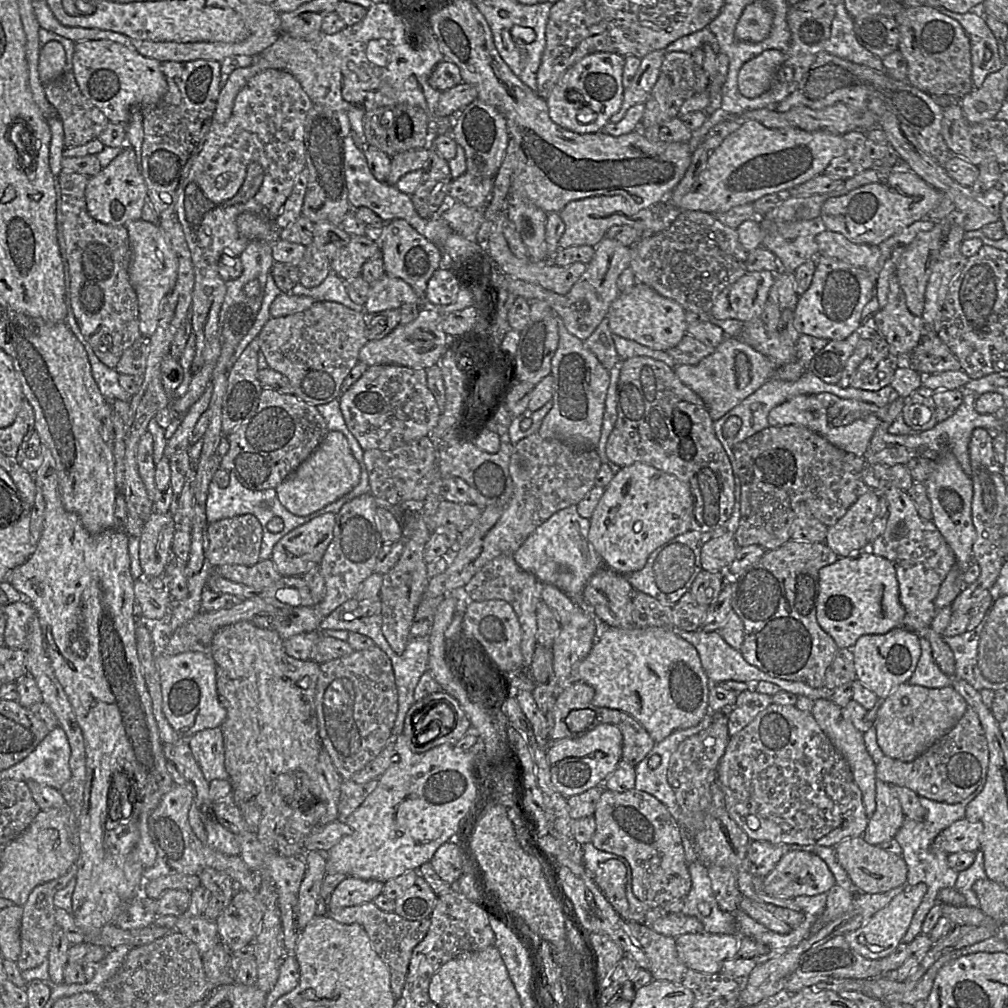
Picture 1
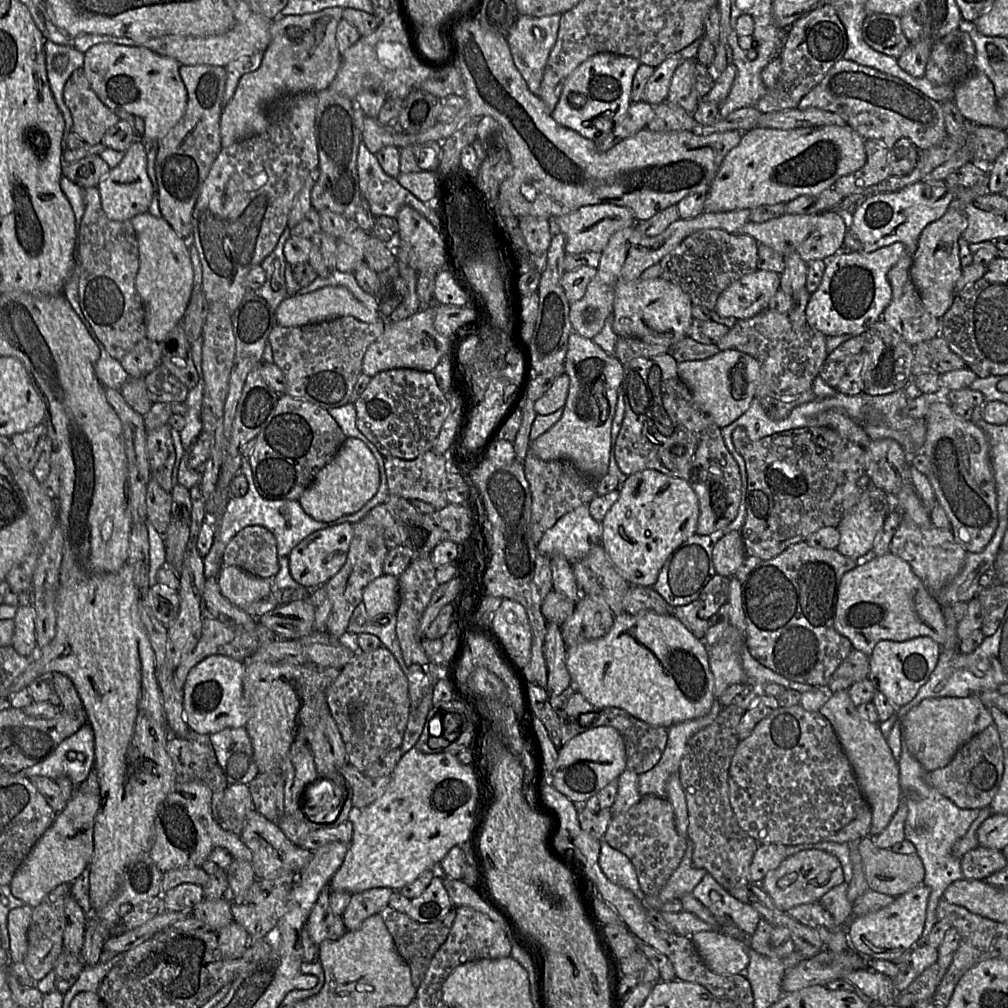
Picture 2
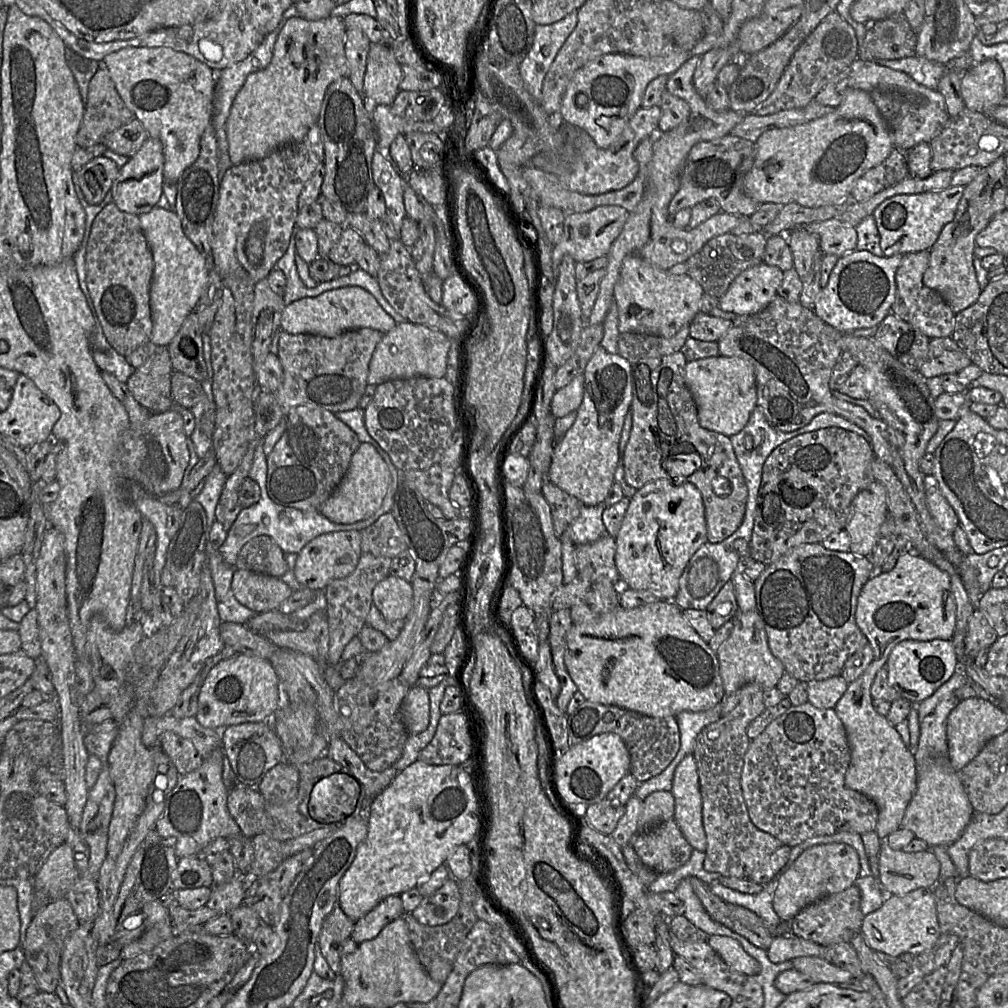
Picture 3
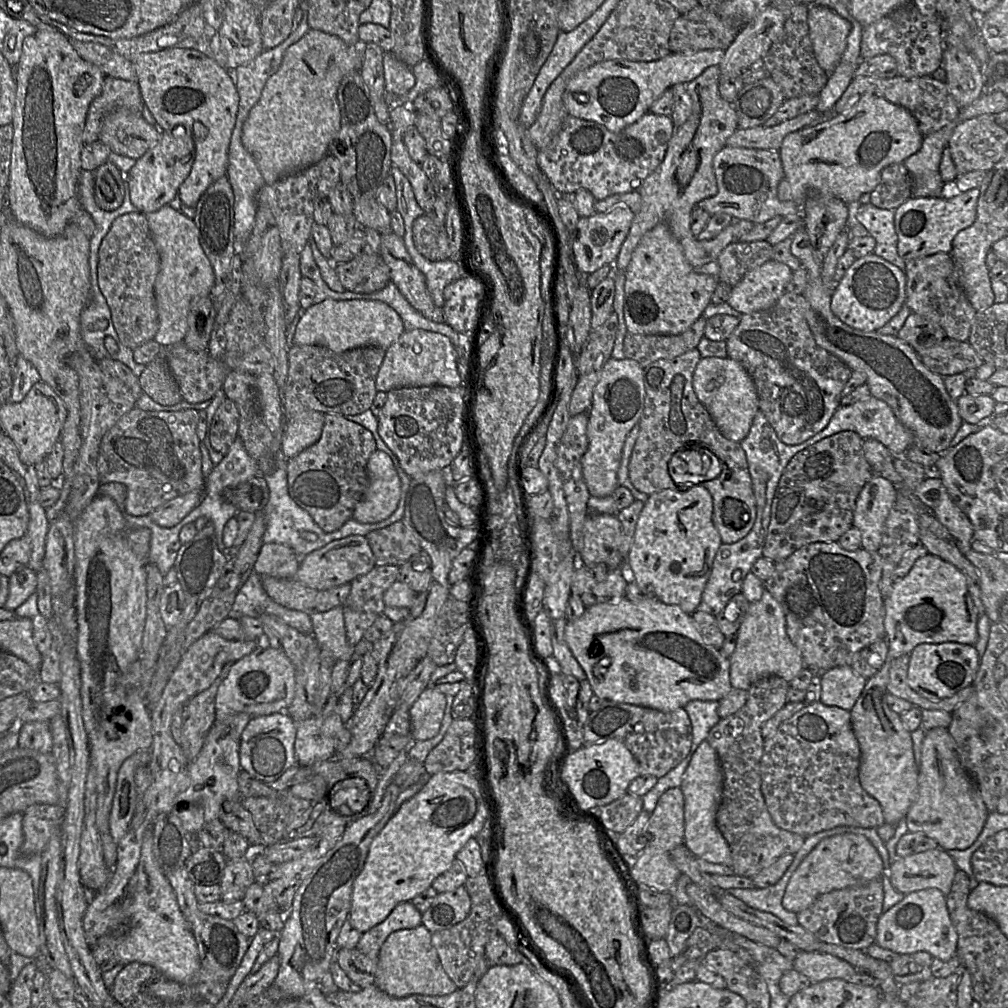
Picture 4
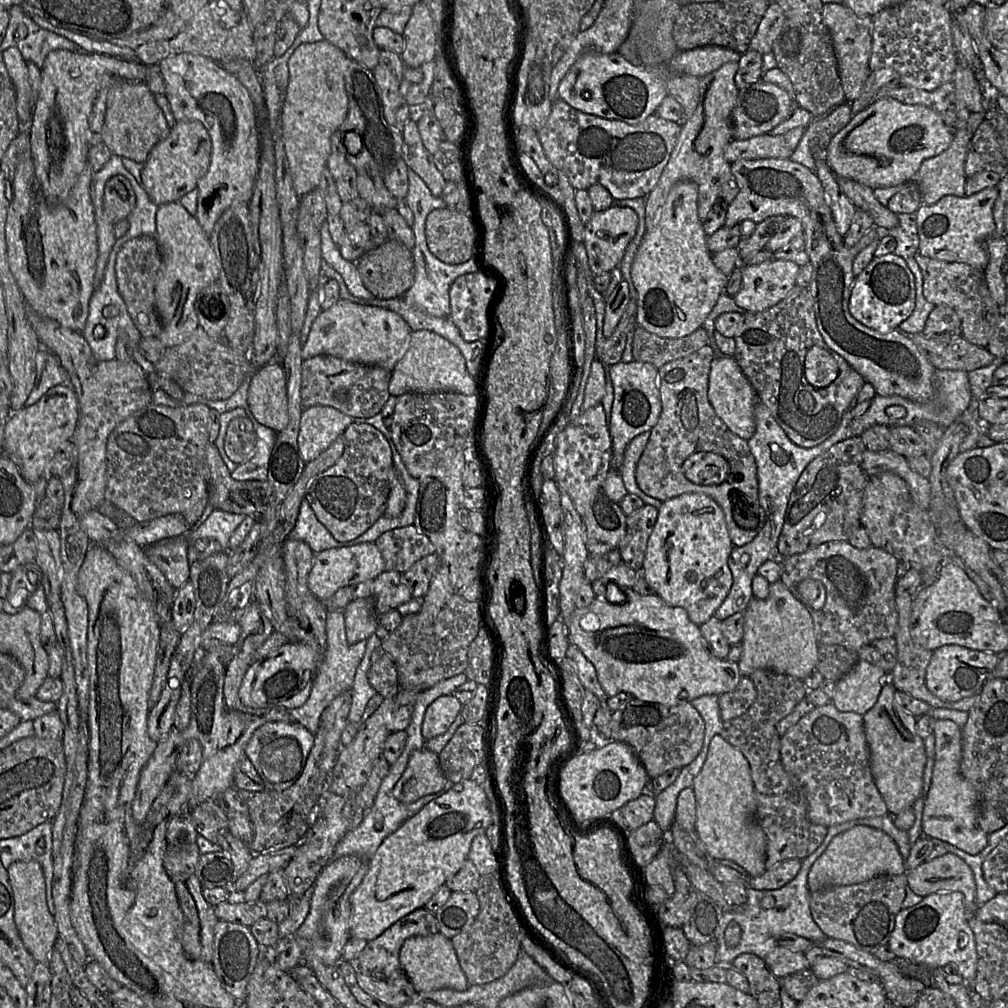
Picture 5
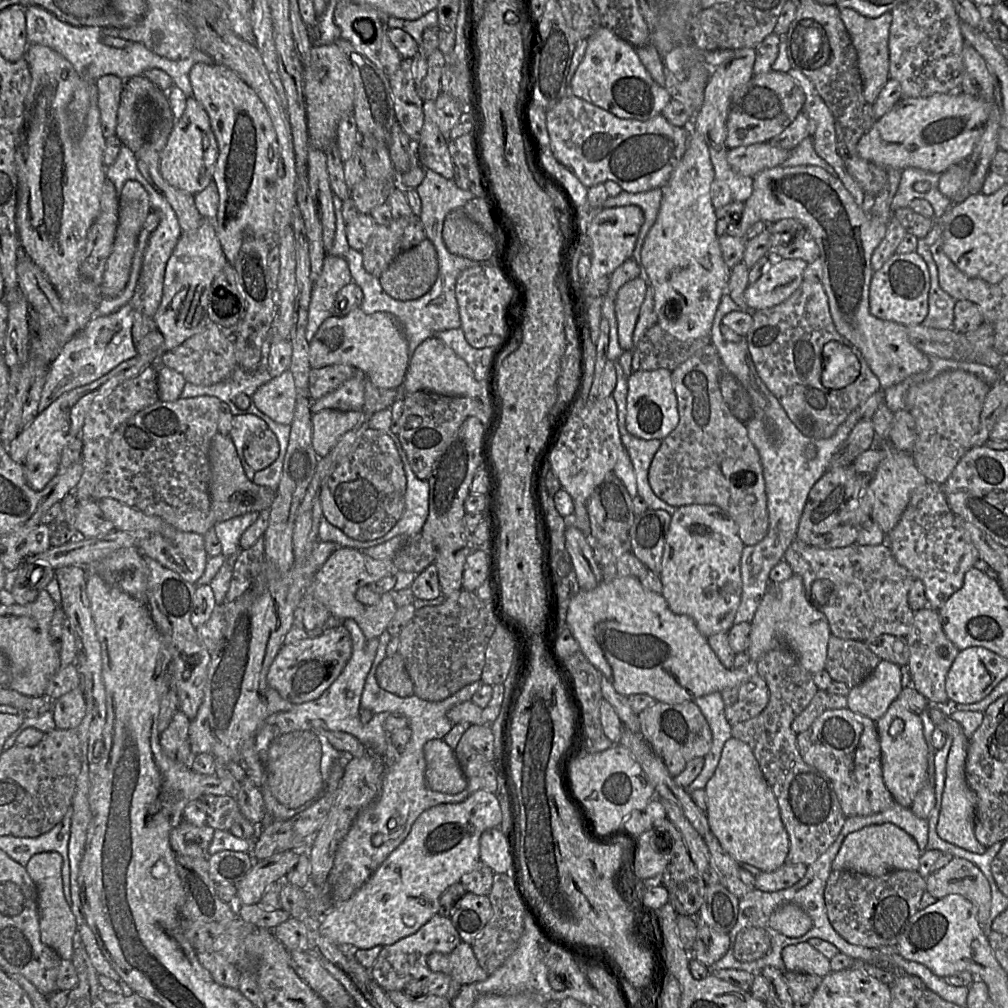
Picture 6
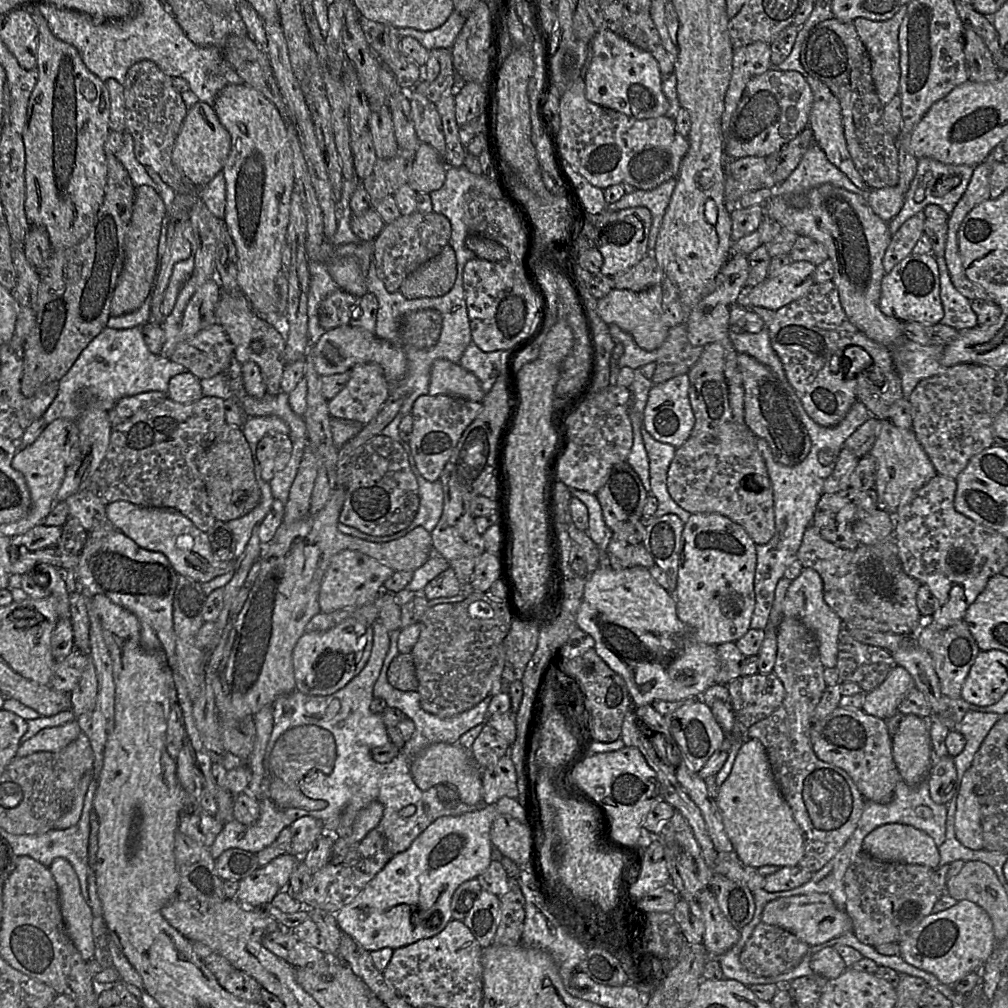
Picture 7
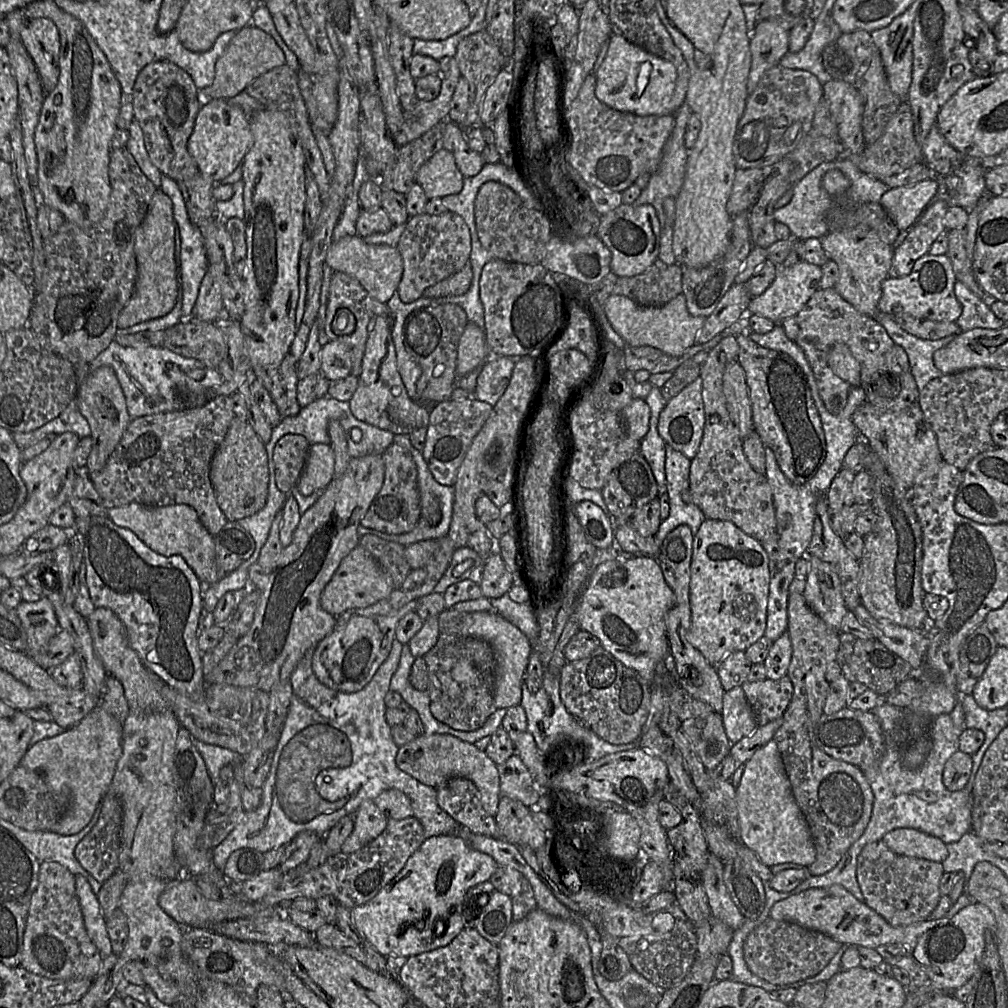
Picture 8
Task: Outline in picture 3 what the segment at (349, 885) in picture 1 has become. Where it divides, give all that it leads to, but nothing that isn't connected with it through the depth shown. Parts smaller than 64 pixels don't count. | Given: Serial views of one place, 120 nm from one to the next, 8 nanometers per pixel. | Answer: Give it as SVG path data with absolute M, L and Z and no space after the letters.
M400 895L383 899L374 909L354 922L351 939L357 943L375 938L389 922L400 918L405 911Z

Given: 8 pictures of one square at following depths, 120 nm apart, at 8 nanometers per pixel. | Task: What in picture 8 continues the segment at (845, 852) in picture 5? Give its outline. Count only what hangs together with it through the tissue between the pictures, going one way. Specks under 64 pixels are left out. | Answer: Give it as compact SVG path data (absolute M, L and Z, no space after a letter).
M894 829L886 833L881 840L897 855L940 863L948 857L948 850L944 842L917 829Z

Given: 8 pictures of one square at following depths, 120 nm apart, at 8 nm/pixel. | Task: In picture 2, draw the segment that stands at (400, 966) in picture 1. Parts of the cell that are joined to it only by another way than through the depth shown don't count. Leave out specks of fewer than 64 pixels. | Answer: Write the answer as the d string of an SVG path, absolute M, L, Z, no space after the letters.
M387 906L380 913L385 925L393 937L398 953L407 962L411 969L411 979L413 984L418 987L421 983L426 970L437 950L445 942L453 922L456 911L452 908L444 917L429 923L421 923L410 918L406 913L398 912Z

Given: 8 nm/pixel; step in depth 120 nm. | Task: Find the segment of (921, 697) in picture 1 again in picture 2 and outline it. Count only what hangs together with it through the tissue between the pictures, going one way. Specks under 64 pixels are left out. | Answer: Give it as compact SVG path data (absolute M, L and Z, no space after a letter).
M973 696L938 697L922 700L901 718L900 724L902 741L909 753L932 771L948 765L965 743L993 725L993 718L988 707Z

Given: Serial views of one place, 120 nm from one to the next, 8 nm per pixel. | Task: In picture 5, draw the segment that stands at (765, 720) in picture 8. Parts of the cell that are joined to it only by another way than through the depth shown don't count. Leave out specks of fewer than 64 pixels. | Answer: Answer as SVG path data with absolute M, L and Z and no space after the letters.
M742 677L734 690L719 695L721 720L727 722L744 714L754 703L756 695L750 677Z

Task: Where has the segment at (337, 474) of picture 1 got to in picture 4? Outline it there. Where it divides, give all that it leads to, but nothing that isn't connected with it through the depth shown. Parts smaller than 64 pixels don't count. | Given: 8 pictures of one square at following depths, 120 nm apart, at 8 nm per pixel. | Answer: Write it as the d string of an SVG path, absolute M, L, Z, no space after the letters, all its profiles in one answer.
M379 449L368 460L367 474L369 486L355 506L352 519L358 523L377 523L398 508L401 481L391 458Z

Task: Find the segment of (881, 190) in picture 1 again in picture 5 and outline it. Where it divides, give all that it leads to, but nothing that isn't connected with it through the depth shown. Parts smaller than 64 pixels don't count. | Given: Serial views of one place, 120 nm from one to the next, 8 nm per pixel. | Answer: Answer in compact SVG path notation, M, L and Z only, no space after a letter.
M989 187L970 196L946 196L934 204L923 203L914 213L919 254L946 262L965 263L983 271L989 260L985 242L996 231L993 206L997 196L997 188Z

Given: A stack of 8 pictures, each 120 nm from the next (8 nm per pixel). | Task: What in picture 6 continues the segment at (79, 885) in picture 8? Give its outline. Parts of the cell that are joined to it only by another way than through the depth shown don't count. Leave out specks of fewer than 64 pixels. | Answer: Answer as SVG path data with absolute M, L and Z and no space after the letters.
M59 853L36 854L25 866L38 891L38 913L41 941L52 948L62 960L71 961L78 924L64 893L63 858Z

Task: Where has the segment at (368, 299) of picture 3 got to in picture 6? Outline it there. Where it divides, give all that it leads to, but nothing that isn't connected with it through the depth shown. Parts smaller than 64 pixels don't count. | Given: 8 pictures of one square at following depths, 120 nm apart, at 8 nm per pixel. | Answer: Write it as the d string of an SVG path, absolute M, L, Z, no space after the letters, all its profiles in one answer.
M360 307L344 316L328 317L309 345L312 368L350 365L362 371L375 386L385 389L398 389L402 386L410 360L408 341L398 320L386 312L367 314Z

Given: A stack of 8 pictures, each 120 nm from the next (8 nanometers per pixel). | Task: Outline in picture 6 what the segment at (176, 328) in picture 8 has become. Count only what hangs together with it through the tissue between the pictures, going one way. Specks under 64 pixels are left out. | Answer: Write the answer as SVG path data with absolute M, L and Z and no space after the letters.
M212 323L204 331L165 352L160 358L159 365L179 372L187 383L208 386L227 379L238 362L232 338L225 330Z

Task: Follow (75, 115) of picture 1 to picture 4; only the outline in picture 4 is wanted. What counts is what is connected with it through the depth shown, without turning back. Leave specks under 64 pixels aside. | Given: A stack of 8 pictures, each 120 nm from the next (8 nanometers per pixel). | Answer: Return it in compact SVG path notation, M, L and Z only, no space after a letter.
M106 75L102 90L92 101L87 113L83 132L84 143L100 141L106 117L119 109L141 114L149 124L156 126L154 117L144 104L138 84Z

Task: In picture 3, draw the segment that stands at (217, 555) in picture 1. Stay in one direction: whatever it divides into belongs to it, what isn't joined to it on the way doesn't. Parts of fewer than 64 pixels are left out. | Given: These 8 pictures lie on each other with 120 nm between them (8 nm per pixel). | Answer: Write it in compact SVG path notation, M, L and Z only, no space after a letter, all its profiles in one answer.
M260 535L250 539L240 550L235 567L276 578L288 570L285 553L269 536Z

